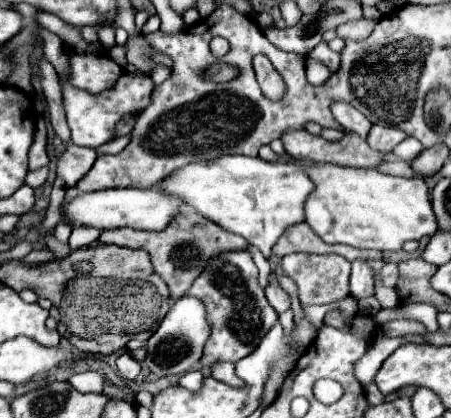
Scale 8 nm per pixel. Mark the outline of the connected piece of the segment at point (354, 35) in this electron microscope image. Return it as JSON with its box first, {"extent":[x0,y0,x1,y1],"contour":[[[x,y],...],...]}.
{"extent":[336,18,376,42],"contour":[[[362,18],[362,20],[358,20],[358,22],[350,22],[350,24],[346,24],[346,26],[338,26],[336,34],[338,34],[338,38],[342,38],[342,40],[362,42],[362,40],[366,40],[366,38],[372,34],[374,26],[376,26],[376,20],[366,20],[366,18]]]}

